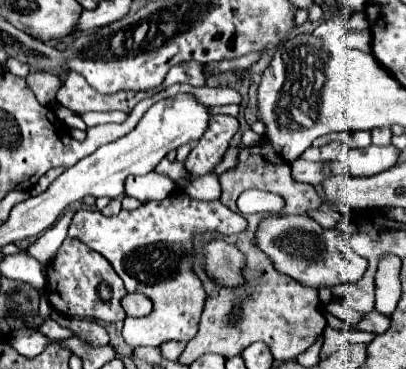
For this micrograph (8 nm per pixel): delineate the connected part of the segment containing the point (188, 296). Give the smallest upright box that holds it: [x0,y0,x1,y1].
[69,190,247,346]

